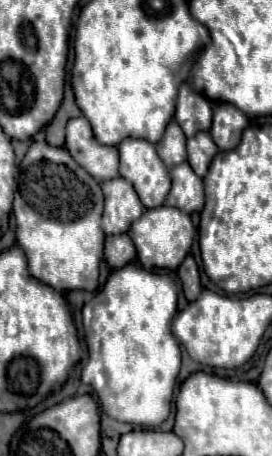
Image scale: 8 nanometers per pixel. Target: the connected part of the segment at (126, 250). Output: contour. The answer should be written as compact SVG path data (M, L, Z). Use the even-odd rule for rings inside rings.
M108 235L104 245L104 259L112 269L124 267L126 263L134 261L136 251L134 243L130 243L128 235Z

